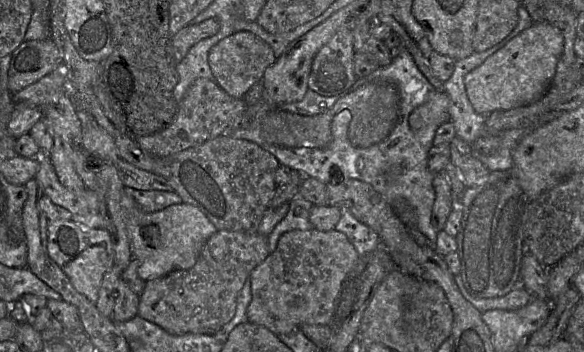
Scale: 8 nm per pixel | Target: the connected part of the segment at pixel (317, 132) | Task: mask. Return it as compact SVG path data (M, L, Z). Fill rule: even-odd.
M407 48L395 53L397 55L389 65L359 78L351 90L343 95L325 97L309 89L301 101L267 103L261 100L249 105L245 112L245 123L225 134L256 143L275 156L280 165L288 166L325 184L357 179L370 184L390 206L397 199L407 200L415 211L415 229L427 237L429 245L435 250L438 234L434 228L435 174L429 169L428 153L433 147L439 126L429 124L413 130L409 125L410 114L426 101L428 94L435 88L420 71ZM394 165L401 165L403 173L396 176L394 181L389 181L386 172Z

